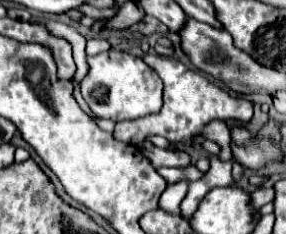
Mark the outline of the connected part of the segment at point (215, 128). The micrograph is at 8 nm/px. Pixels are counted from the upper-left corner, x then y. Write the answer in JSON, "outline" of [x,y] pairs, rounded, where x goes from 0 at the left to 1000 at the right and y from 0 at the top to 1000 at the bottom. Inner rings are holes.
{"outline":[[[776,517],[734,526],[720,543],[720,560],[713,560],[713,585],[734,594],[734,603],[755,603],[776,628],[776,645],[769,645],[769,679],[776,688],[811,671],[811,654],[804,654],[804,568],[790,568],[790,534]]]}

